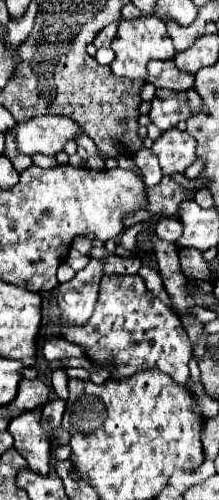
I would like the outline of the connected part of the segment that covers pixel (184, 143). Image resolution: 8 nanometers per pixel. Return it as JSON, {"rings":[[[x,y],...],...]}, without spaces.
{"rings":[[[172,128],[154,142],[152,152],[160,158],[164,174],[184,172],[196,160],[196,140],[188,132]]]}

